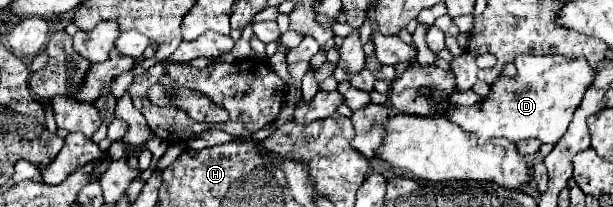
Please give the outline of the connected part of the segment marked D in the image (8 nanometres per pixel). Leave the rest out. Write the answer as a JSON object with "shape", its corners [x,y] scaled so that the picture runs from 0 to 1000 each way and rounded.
{"shape":[[[842,271],[838,319],[842,377],[816,357],[783,512],[744,512],[724,560],[760,638],[780,647],[783,686],[816,657],[832,686],[878,667],[884,696],[907,696],[914,657],[920,657],[972,338],[966,338],[956,290],[927,290],[917,271]]]}

